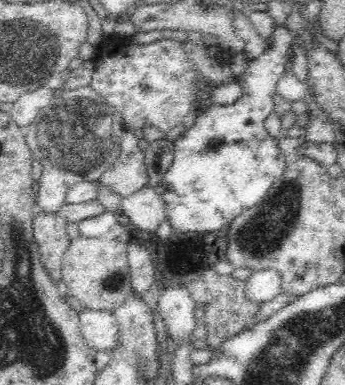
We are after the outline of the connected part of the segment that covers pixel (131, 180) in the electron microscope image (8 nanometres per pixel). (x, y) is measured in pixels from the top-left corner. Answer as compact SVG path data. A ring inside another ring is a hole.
M124 132L120 156L113 167L105 170L99 182L122 198L135 194L137 190L149 184L145 154L139 149L138 139L133 133Z

